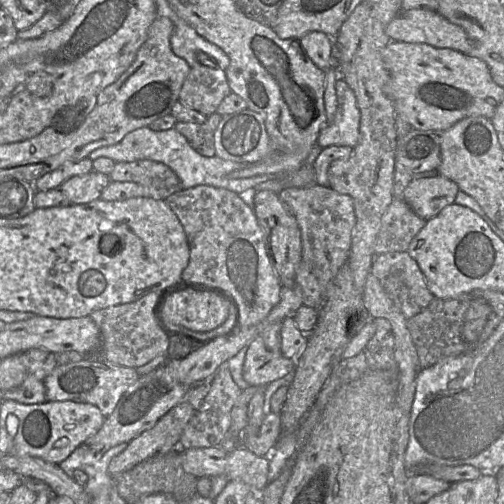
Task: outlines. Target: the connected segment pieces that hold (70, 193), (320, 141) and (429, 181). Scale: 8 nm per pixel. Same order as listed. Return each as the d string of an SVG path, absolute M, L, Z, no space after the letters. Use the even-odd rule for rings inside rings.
M92 170L84 175L72 176L59 189L71 204L85 204L99 199L110 181L109 175Z
M339 77L335 84L337 109L332 122L324 126L317 137L317 144L321 148L329 146L355 147L359 141L360 112L356 104L356 98L345 80Z
M437 173L431 177L413 177L402 198L416 215L427 221L454 203L459 190L454 181Z

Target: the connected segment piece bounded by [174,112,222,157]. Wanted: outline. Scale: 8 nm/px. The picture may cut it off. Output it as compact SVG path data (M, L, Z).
M217 112L207 116L201 124L192 122L179 122L174 128L182 134L199 154L205 157L215 156L214 132L222 116Z

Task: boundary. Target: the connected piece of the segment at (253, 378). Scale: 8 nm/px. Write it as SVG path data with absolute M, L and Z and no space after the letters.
M260 335L247 347L243 377L249 386L265 387L296 369L296 360L268 349Z

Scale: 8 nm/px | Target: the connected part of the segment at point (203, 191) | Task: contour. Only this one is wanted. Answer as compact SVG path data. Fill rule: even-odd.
M209 185L181 189L165 202L183 226L189 244L190 257L182 272L182 280L195 286L226 292L237 308L238 327L260 324L279 303L282 286L267 254L264 231L253 208L236 192Z

